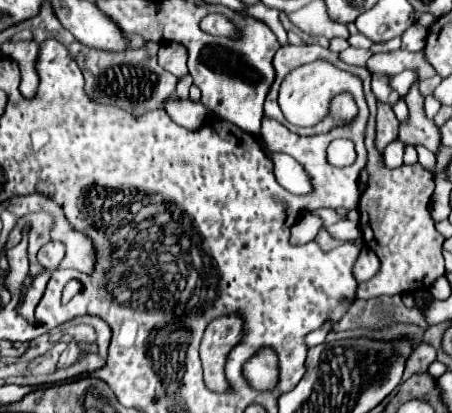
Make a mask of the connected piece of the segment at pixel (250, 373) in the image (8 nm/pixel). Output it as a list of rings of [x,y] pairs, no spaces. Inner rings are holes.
[[[265,347],[247,363],[247,379],[250,385],[259,390],[266,391],[274,386],[270,382],[278,381],[278,359],[273,349]]]

